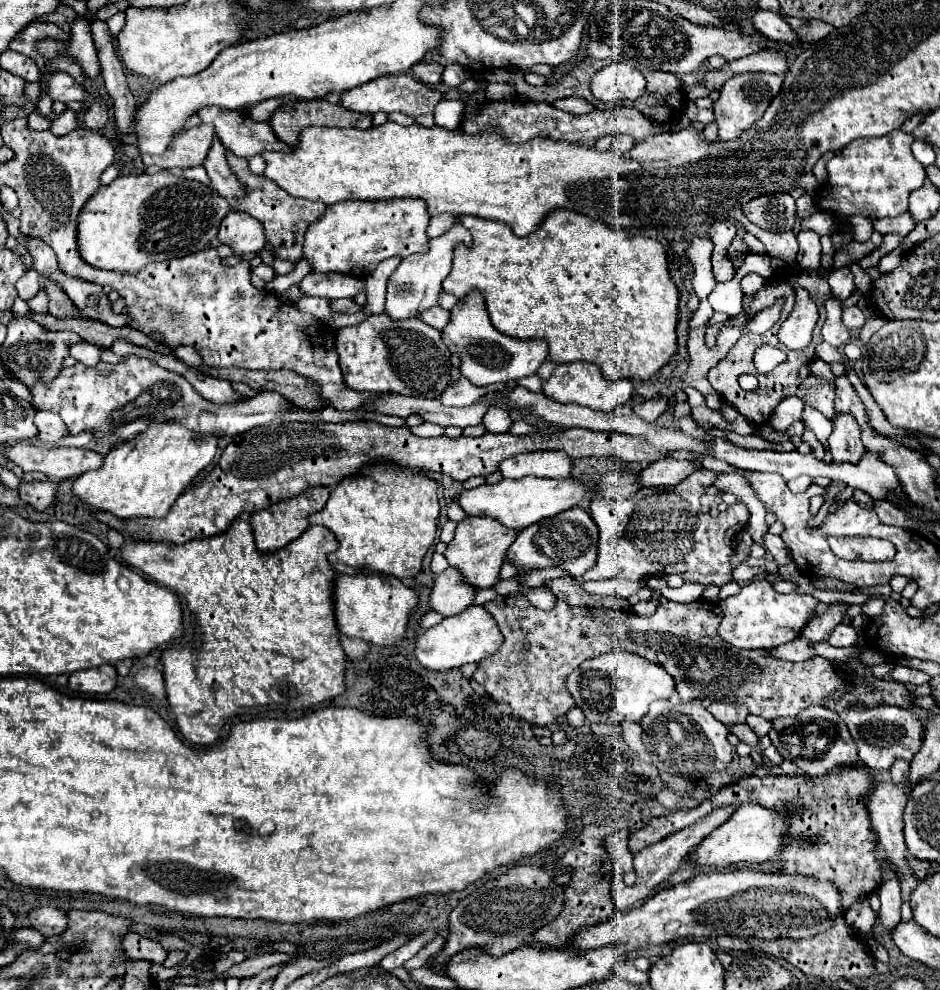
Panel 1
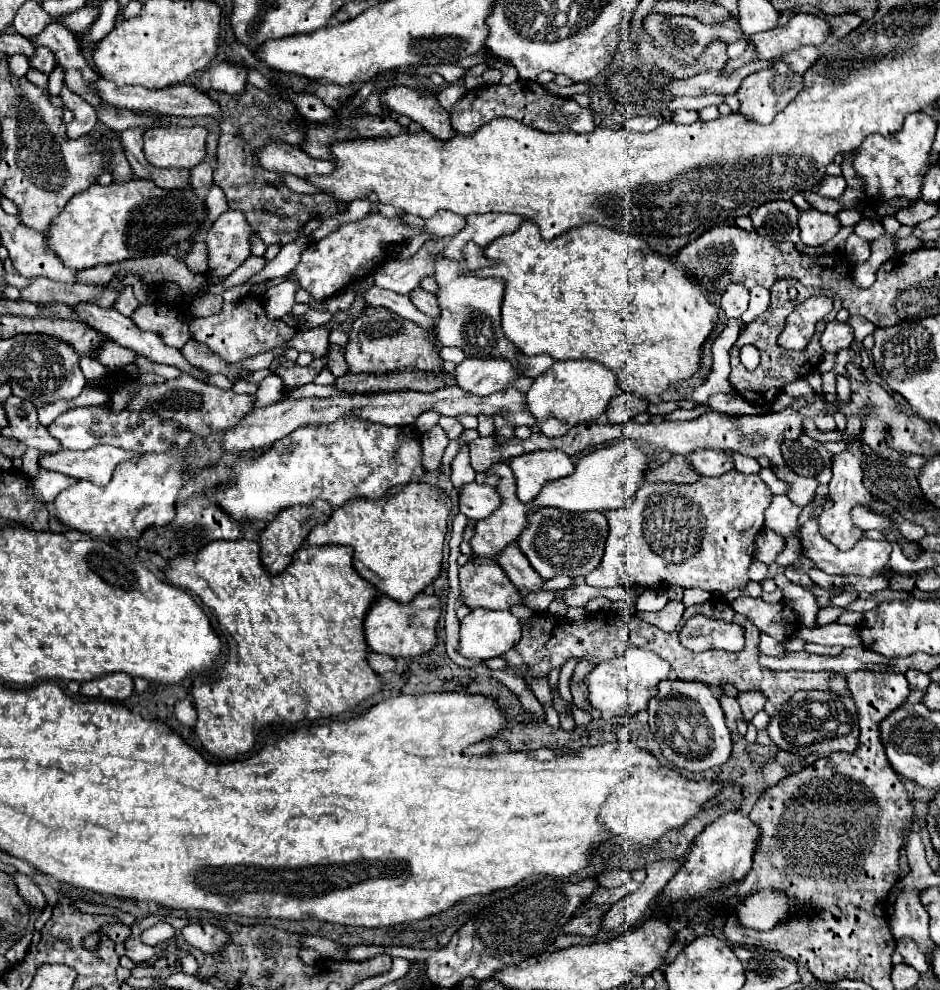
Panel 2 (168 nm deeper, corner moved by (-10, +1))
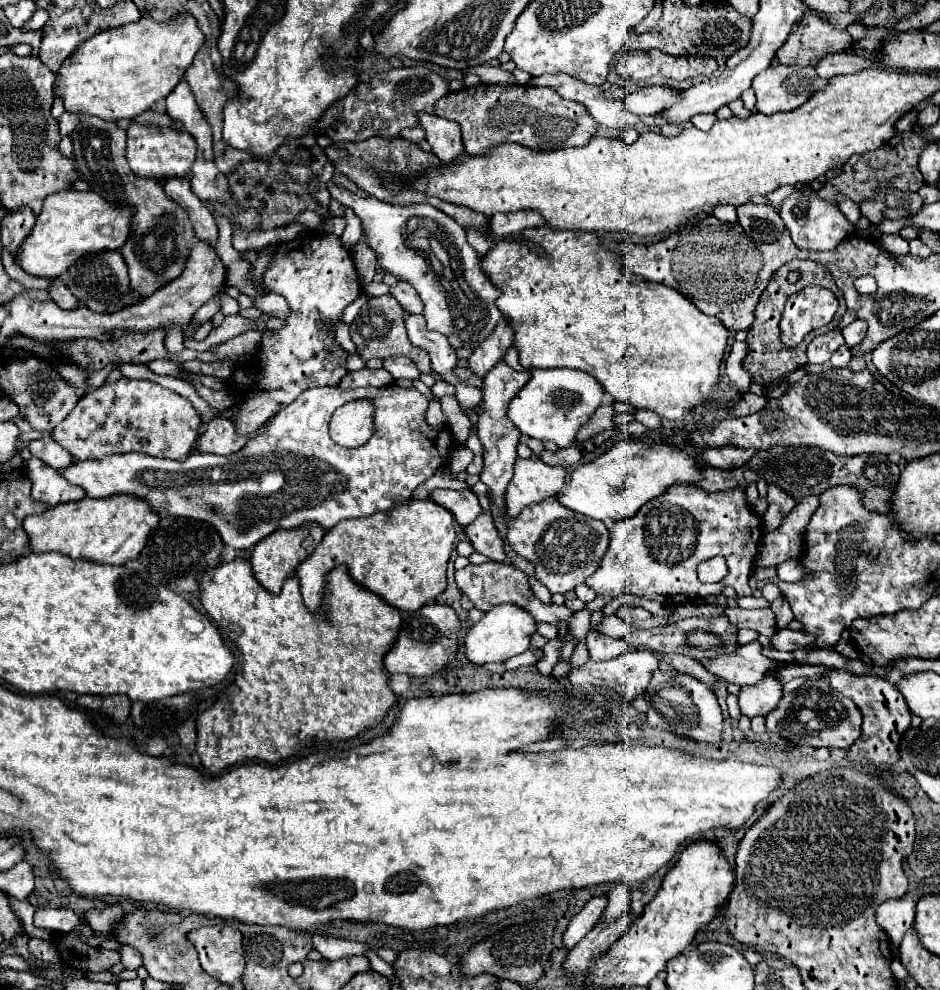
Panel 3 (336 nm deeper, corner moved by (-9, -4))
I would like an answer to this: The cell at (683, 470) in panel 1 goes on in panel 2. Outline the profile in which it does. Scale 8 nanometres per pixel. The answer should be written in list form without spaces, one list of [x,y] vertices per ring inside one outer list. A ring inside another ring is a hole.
[[[696,450],[688,458],[700,476],[722,476],[734,468],[732,454],[724,450]]]

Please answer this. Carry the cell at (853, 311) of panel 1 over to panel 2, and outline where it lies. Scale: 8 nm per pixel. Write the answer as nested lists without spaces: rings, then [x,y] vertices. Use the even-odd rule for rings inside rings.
[[[850,316],[850,326],[854,328],[854,338],[858,340],[858,342],[862,342],[868,334],[872,334],[874,330],[876,330],[876,326],[872,324],[872,322],[868,322],[866,318],[862,318],[862,316]]]

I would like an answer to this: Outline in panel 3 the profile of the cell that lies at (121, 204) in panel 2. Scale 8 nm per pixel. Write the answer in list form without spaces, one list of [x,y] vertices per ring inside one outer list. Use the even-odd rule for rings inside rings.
[[[75,189],[53,193],[45,199],[33,233],[27,237],[25,245],[21,245],[23,249],[19,251],[17,261],[31,275],[55,279],[89,253],[121,251],[133,231],[131,223],[133,209],[113,205],[103,197],[97,197],[97,193],[81,193]]]

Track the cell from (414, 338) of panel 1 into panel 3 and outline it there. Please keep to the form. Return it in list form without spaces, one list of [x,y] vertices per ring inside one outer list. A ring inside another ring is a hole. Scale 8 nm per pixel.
[[[383,295],[383,297],[373,297],[369,299],[359,315],[355,317],[353,325],[351,325],[351,339],[357,347],[357,353],[363,361],[369,361],[373,357],[379,357],[379,359],[387,359],[387,357],[393,357],[393,355],[401,355],[401,357],[409,357],[417,369],[421,373],[429,373],[431,371],[431,362],[429,355],[421,349],[417,349],[415,345],[411,345],[411,341],[407,339],[407,331],[405,331],[405,323],[403,323],[403,315],[405,315],[405,309],[391,297],[391,295]]]

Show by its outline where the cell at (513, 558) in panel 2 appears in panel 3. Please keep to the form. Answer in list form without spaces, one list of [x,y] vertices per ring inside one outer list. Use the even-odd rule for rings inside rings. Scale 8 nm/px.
[[[481,513],[477,517],[477,521],[473,521],[471,525],[465,527],[465,533],[467,533],[469,541],[473,543],[475,551],[479,551],[481,555],[489,557],[491,561],[511,563],[503,549],[503,539],[499,537],[499,533],[495,529],[491,513]]]

